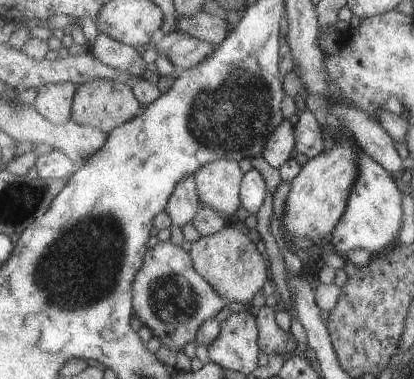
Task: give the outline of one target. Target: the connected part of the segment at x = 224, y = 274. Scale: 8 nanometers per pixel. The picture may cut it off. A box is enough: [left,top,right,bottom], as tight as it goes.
[191,226,270,305]

